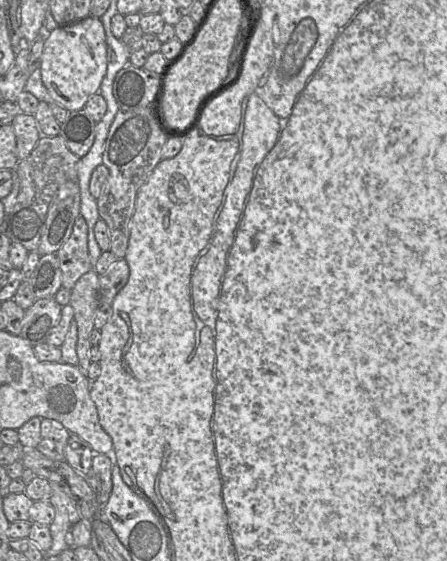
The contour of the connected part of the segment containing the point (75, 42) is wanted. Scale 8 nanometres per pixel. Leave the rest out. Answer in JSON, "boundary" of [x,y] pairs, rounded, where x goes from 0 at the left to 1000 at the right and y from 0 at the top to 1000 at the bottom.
{"boundary":[[[199,29],[112,57],[98,77],[87,127],[116,176],[152,198],[166,198],[188,193],[197,175],[221,164],[239,111],[230,41],[224,32]]]}

